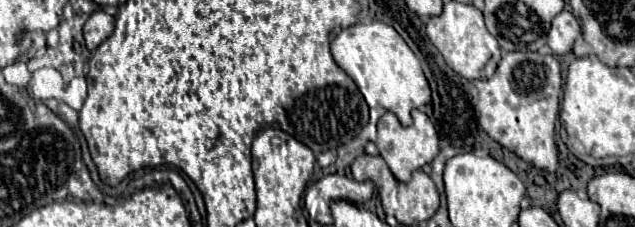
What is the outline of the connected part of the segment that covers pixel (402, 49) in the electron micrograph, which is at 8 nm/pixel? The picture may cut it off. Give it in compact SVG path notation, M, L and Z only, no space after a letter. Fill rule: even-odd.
M367 16L365 23L361 21L343 29L331 43L331 55L335 63L357 83L367 105L381 105L395 113L403 127L411 125L409 113L413 109L431 102L431 89L423 75L421 61L415 57L403 37L383 21L370 21Z

